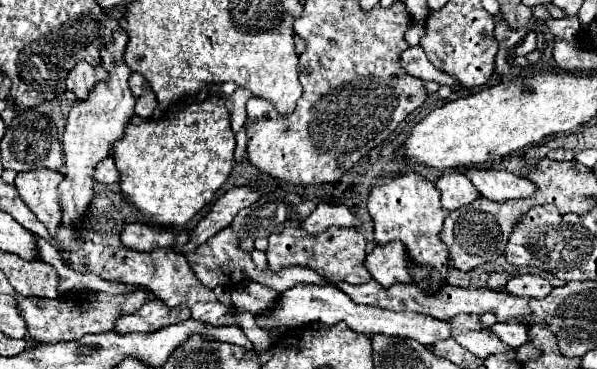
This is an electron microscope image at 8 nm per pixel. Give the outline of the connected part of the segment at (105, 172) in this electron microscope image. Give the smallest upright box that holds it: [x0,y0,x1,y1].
[95,157,119,183]

